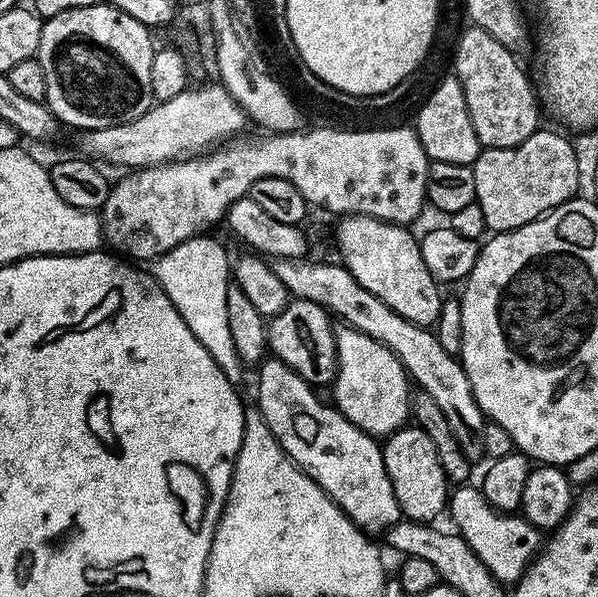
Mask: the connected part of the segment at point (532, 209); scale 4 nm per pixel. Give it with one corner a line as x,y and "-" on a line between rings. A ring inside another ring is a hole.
541,127
530,139
526,139
518,147
502,147
501,149
481,148
478,159
471,165
474,171
475,204
482,207
482,215
486,219
488,229
493,234
505,233
511,229
522,227
534,219
544,216
562,203
571,201
580,190
580,161
576,158
576,149
560,133

